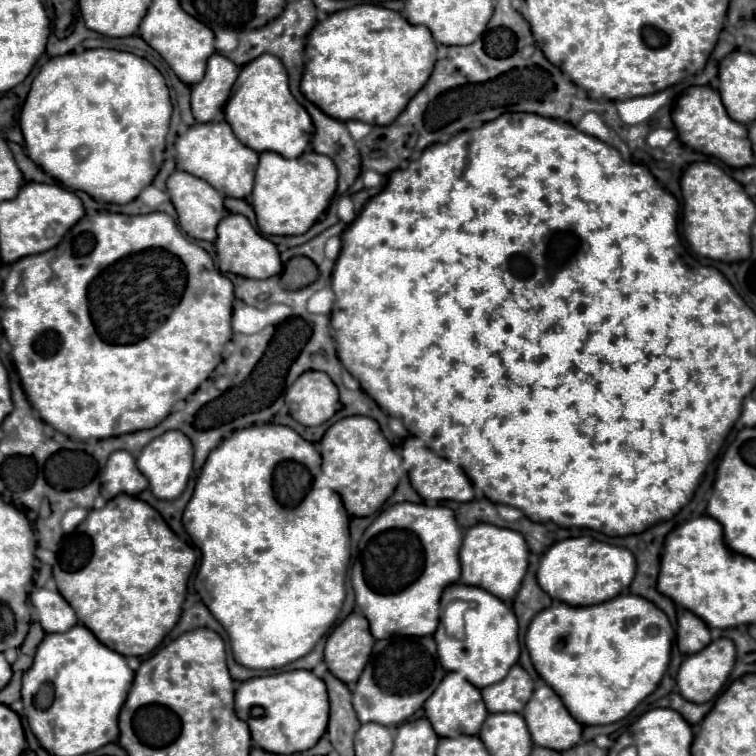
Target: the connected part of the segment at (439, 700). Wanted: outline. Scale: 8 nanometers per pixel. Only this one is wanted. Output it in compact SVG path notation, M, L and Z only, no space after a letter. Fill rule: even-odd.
M448 672L444 676L442 684L434 690L430 700L426 700L424 710L426 710L426 718L430 720L432 728L442 738L444 736L454 738L454 736L462 736L462 734L478 734L478 728L482 726L482 720L486 720L486 716L488 716L488 710L486 710L484 702L482 702L480 690L474 688L458 672Z

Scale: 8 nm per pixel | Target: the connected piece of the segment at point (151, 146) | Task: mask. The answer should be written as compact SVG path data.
M96 48L96 50L84 50L82 54L66 54L66 56L58 56L52 58L42 70L40 74L34 78L32 88L28 92L28 98L22 106L22 114L20 114L20 126L22 126L22 134L26 140L26 154L32 158L32 162L36 162L46 174L50 174L52 178L56 178L58 182L62 182L66 188L70 190L82 190L86 194L90 194L94 200L102 200L102 202L110 202L110 204L128 204L132 202L142 188L146 188L148 184L152 184L156 172L162 166L162 154L164 154L164 138L168 132L168 124L170 124L170 116L172 116L172 104L170 104L170 94L164 82L164 76L144 58L138 58L130 52L118 52L118 50L104 50L104 48Z

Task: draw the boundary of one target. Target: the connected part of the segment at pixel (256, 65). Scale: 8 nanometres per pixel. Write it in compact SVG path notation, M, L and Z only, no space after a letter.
M270 54L258 56L258 60L252 60L240 70L224 112L238 140L254 148L254 152L278 152L286 158L298 158L310 144L314 132L310 130L312 120L308 112L290 94L284 64Z

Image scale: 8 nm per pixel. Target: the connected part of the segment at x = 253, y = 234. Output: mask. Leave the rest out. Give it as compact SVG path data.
M228 214L220 224L218 224L218 238L214 242L216 254L218 254L218 268L220 272L232 272L244 278L270 278L282 272L282 262L278 248L264 236L260 236L248 218L242 214Z

